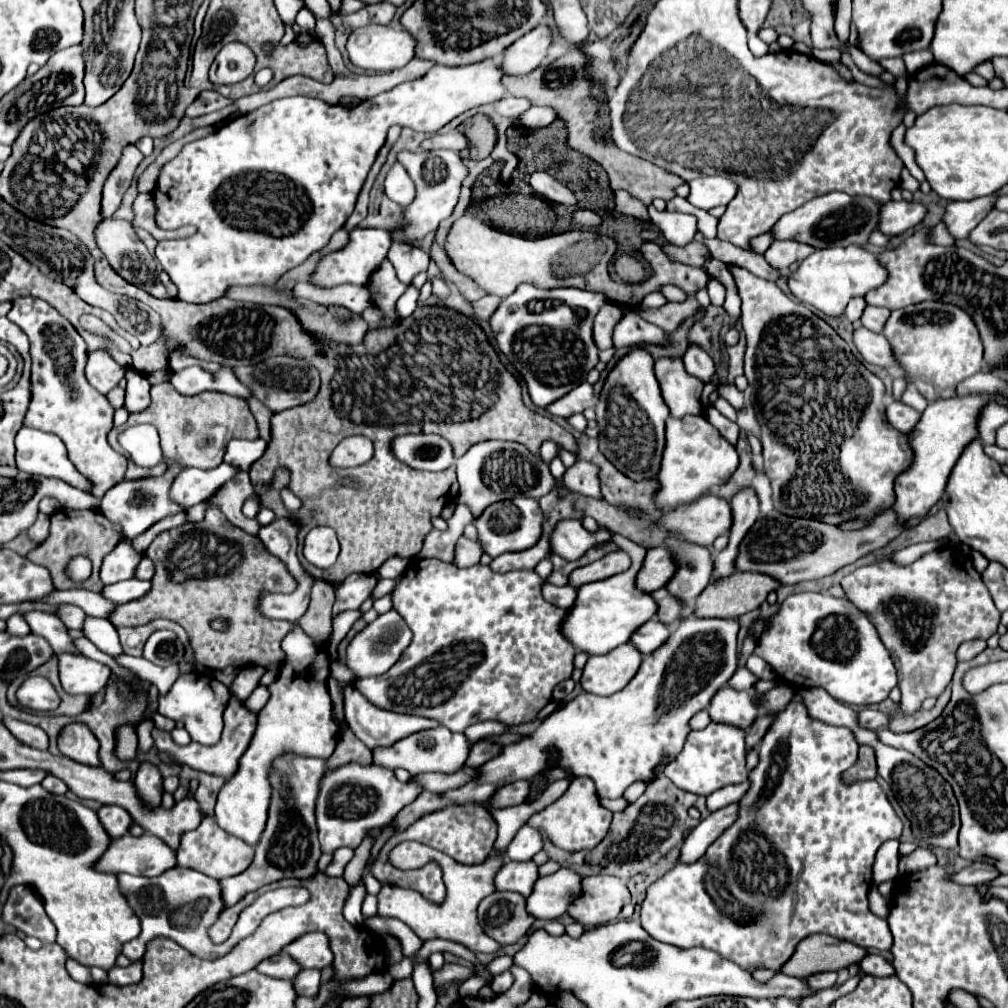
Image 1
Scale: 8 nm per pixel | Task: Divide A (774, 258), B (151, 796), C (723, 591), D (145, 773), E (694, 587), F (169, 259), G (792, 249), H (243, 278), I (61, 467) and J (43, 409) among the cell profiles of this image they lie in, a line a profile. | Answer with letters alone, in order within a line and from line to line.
A G
B D
C
E
F H
I
J

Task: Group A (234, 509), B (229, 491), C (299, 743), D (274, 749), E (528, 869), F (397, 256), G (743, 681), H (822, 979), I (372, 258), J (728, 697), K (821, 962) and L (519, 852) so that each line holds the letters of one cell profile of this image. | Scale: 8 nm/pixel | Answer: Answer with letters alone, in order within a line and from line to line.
A B
C D
E
F
G
H
I
J
K
L

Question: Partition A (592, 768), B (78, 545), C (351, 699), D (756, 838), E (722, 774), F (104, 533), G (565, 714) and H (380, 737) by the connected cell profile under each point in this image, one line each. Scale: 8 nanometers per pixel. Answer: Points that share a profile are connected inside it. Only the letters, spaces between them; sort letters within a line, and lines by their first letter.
A G
B F
C H
D
E

